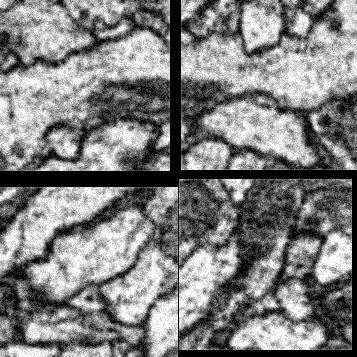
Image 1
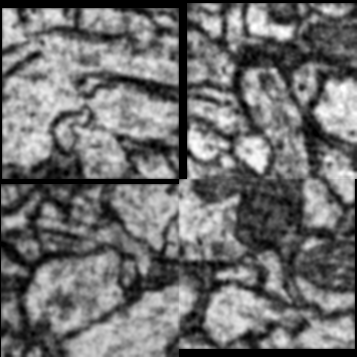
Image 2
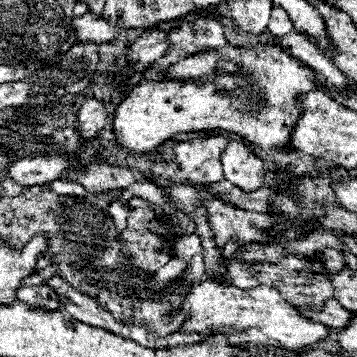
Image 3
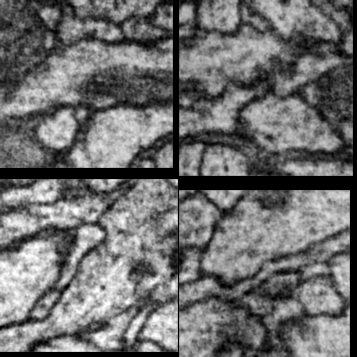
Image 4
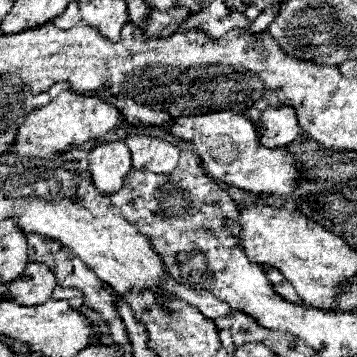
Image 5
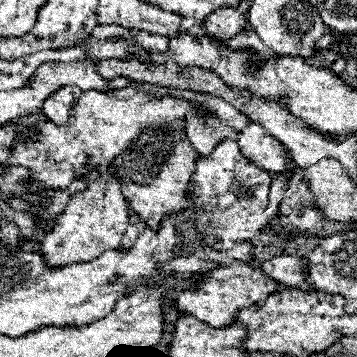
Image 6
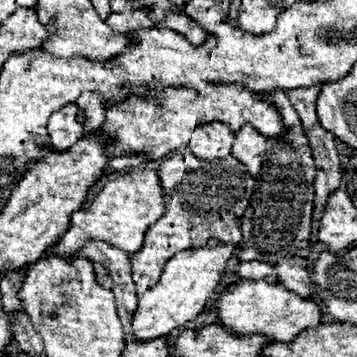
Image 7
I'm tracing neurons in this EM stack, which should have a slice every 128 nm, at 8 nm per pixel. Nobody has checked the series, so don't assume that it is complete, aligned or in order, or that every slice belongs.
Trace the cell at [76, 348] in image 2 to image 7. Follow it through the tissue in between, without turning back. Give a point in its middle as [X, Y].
[188, 279]

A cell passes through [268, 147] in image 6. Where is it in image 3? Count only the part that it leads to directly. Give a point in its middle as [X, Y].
[241, 167]

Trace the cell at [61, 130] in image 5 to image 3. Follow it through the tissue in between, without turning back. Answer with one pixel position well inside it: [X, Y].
[325, 130]

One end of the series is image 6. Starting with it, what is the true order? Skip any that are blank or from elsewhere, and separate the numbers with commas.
6, 2, 7, 1, 5, 4, 3

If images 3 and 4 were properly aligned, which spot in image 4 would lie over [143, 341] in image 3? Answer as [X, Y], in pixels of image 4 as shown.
[137, 344]

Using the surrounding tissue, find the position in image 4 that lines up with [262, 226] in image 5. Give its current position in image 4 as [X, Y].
[79, 236]

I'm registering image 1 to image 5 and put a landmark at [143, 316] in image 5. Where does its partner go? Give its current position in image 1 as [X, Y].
[203, 330]

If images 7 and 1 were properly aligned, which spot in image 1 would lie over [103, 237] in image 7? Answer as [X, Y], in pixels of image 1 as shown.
[101, 254]

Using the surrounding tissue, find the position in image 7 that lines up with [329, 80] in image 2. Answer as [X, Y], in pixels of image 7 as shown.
[330, 77]

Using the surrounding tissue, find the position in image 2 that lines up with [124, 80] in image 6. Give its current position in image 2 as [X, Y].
[114, 85]

